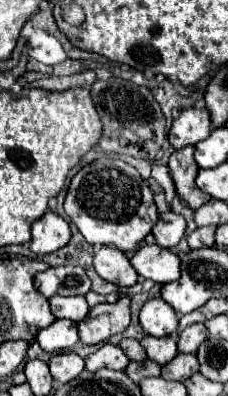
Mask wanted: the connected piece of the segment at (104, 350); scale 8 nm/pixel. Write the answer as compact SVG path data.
M105 343L101 349L85 357L85 369L87 371L97 371L97 369L113 369L113 371L123 371L129 365L129 359L125 353L111 343Z

